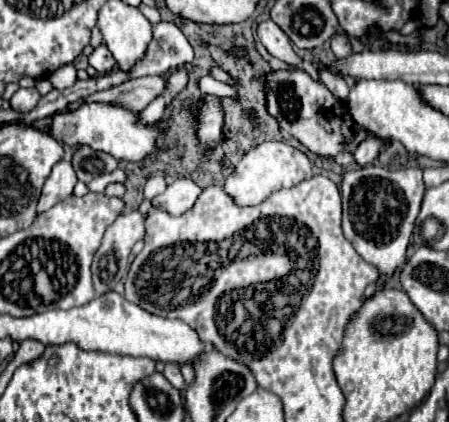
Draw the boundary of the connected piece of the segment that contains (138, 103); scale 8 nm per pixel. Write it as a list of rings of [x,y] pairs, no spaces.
[[[136,78],[132,82],[124,82],[124,86],[114,86],[112,90],[96,92],[88,98],[76,100],[66,106],[66,110],[76,110],[84,102],[102,102],[112,106],[122,106],[132,112],[144,110],[158,94],[162,94],[166,86],[166,78]]]

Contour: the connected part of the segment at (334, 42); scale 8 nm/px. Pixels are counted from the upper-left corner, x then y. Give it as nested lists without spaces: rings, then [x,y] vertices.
[[[338,32],[338,34],[332,36],[330,48],[332,48],[332,52],[334,52],[338,58],[344,58],[344,56],[348,56],[348,54],[352,52],[352,46],[350,46],[348,36],[346,36],[344,32]]]

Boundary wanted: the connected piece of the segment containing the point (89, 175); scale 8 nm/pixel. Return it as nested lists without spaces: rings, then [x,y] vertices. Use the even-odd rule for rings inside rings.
[[[80,146],[72,156],[72,166],[76,170],[78,180],[90,182],[98,174],[108,174],[116,170],[116,160],[110,154],[92,150],[90,146]]]

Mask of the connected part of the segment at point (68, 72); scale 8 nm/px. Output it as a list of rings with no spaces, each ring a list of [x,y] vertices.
[[[68,64],[68,66],[62,66],[60,70],[56,70],[52,76],[50,76],[50,82],[56,90],[64,90],[64,88],[70,88],[74,82],[76,82],[76,68],[74,64]]]

